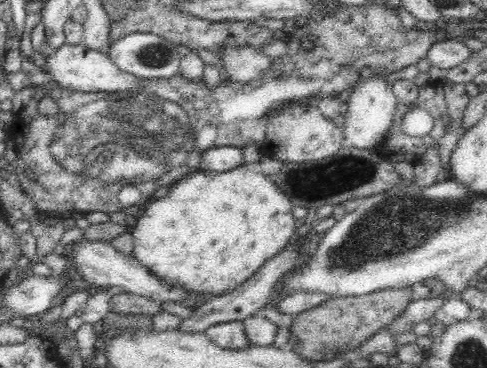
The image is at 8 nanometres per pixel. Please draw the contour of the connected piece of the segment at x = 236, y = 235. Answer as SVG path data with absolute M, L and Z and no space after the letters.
M246 164L239 165L229 171L216 172L197 169L193 173L183 176L170 186L169 194L159 199L151 199L145 203L143 215L138 218L136 225L132 227L131 237L134 241L132 256L141 265L147 267L151 274L173 284L187 289L189 294L199 294L199 296L221 296L234 291L242 285L249 277L252 277L267 261L270 261L277 253L280 253L295 237L296 228L300 224L292 213L292 201L290 197L274 182L267 174L253 172L247 169Z

